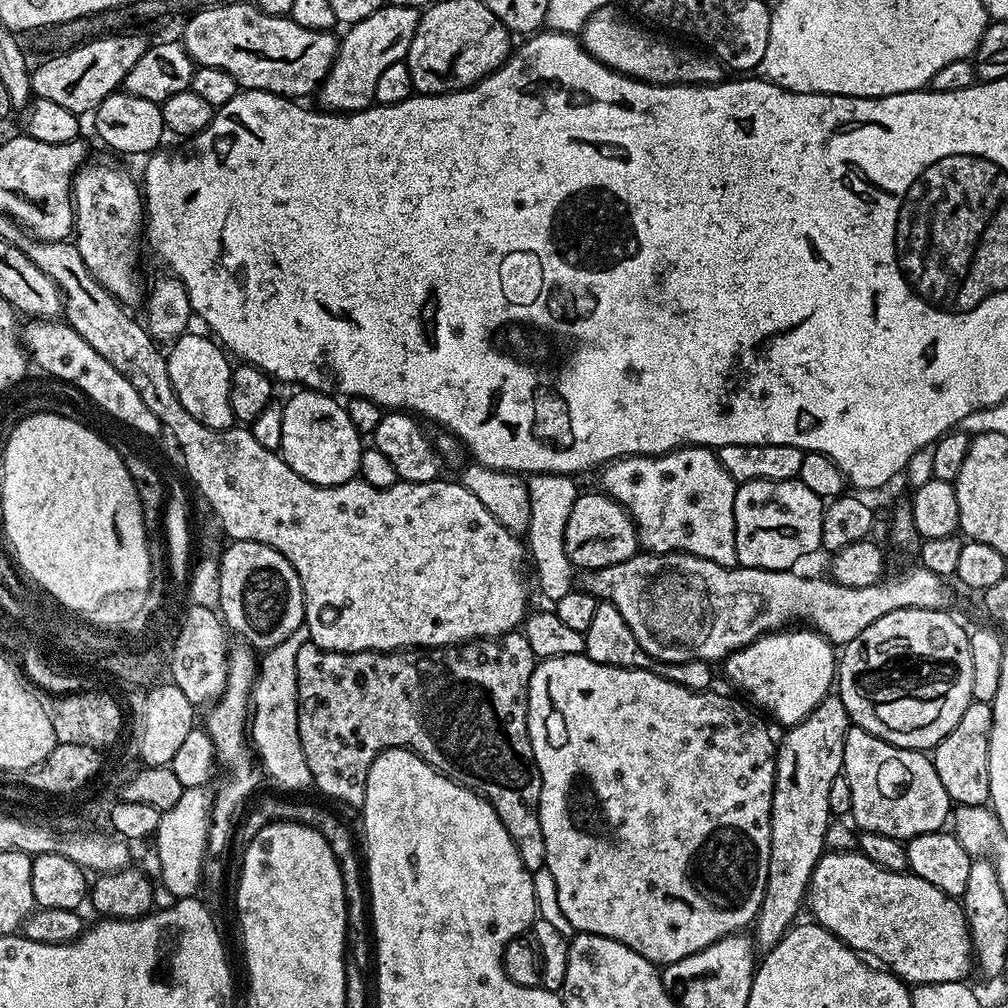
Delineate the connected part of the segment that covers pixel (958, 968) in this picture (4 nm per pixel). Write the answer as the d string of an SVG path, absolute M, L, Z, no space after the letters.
M828 850L821 856L820 861L816 864L816 869L812 871L812 882L808 886L807 903L812 904L811 919L817 924L821 924L830 934L834 934L844 944L849 944L856 952L879 962L892 975L900 977L905 984L915 986L918 984L945 984L946 982L964 982L969 978L968 971L973 971L974 957L972 955L972 939L968 929L968 919L964 917L963 903L957 897L948 896L938 886L930 886L926 878L918 878L911 872L891 872L866 858L863 852L859 850Z

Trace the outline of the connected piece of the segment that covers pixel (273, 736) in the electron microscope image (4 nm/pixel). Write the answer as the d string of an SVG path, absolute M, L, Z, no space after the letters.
M305 627L294 630L286 642L267 649L259 657L256 681L252 684L250 701L250 747L258 761L258 768L288 794L296 794L299 788L312 784L310 766L306 766L306 754L302 754L302 742L298 738L298 650L309 643Z

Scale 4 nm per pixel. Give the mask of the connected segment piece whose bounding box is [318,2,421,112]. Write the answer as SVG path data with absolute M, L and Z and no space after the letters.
M388 2L370 14L370 18L362 18L362 22L351 25L345 31L348 33L339 37L334 62L320 83L319 107L330 112L361 112L377 103L378 78L394 63L407 57L410 42L414 42L414 30L418 30L420 14L421 9L394 6Z

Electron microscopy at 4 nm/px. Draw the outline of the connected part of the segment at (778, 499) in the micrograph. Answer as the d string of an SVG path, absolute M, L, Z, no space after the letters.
M797 478L755 480L739 485L734 498L737 565L786 572L797 567L803 556L822 548L822 518L825 501Z

